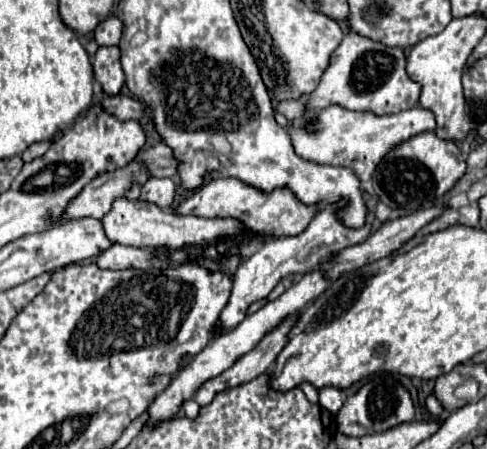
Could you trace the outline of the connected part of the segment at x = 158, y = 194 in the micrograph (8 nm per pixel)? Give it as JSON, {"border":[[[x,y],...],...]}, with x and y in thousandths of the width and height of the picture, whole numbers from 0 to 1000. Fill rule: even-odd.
{"border":[[[310,394],[294,416],[290,416],[290,448],[306,448],[326,457],[331,465],[347,465],[359,443],[359,408],[351,399],[326,399]]]}

